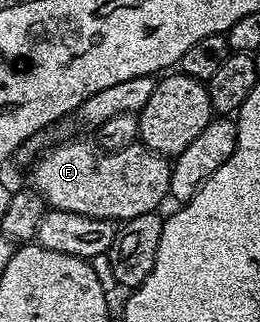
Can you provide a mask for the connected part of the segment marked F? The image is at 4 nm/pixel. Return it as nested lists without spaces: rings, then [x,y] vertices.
[[[74,139],[55,147],[53,144],[38,156],[32,167],[32,187],[41,195],[47,208],[84,213],[97,219],[125,221],[149,211],[157,212],[158,206],[167,202],[171,168],[167,156],[158,155],[138,141],[117,149],[103,149],[90,143]]]

